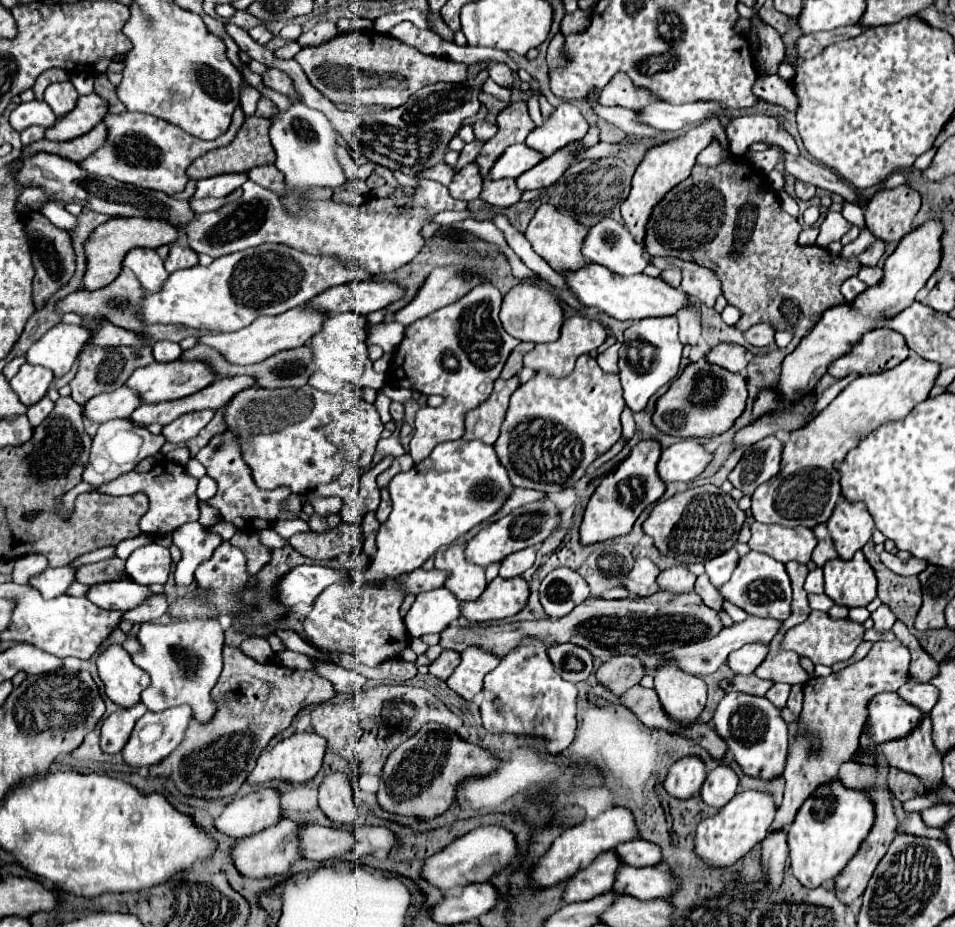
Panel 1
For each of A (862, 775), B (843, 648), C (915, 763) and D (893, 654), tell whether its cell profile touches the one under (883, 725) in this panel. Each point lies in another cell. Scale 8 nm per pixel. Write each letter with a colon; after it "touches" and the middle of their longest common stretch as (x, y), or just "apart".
A: apart
B: apart
C: touches (907, 734)
D: touches (866, 711)

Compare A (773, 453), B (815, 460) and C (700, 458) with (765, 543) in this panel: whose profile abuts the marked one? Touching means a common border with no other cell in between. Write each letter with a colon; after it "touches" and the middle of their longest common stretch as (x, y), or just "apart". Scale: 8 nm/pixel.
A: apart
B: touches (795, 526)
C: apart

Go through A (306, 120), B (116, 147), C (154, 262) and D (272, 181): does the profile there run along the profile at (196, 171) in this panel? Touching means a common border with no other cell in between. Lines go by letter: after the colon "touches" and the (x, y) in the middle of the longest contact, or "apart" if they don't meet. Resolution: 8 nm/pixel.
A: touches (270, 140)
B: touches (212, 149)
C: apart
D: touches (260, 165)

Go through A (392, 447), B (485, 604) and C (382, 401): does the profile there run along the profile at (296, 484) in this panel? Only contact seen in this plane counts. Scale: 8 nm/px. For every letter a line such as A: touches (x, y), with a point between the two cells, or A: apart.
A: touches (375, 446)
B: apart
C: touches (378, 413)

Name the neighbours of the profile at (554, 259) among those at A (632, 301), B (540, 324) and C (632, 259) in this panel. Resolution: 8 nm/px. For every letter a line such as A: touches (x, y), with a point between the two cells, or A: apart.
A: touches (574, 269)
B: apart
C: touches (582, 245)

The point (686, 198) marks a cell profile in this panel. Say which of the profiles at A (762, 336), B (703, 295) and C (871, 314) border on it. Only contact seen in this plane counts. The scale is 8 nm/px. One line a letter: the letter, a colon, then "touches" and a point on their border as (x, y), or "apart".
A: touches (760, 323)
B: touches (695, 263)
C: touches (824, 312)

